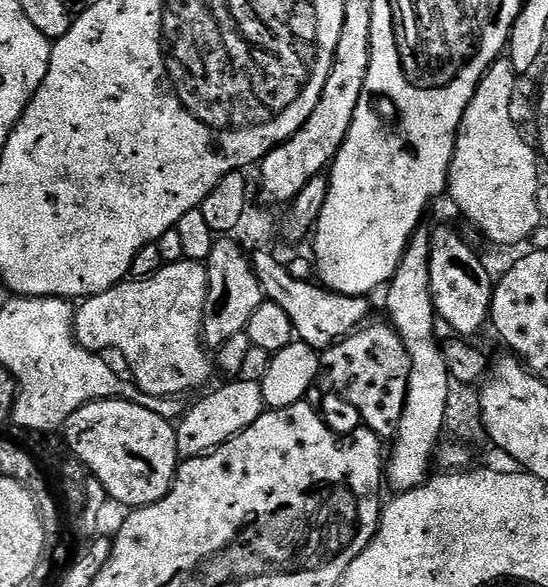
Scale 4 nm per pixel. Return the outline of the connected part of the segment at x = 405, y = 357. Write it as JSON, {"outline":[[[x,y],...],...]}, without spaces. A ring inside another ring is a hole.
{"outline":[[[367,323],[357,333],[325,350],[320,357],[320,385],[347,401],[362,416],[361,424],[377,437],[390,439],[398,432],[404,411],[410,356],[398,330],[389,323]]]}

